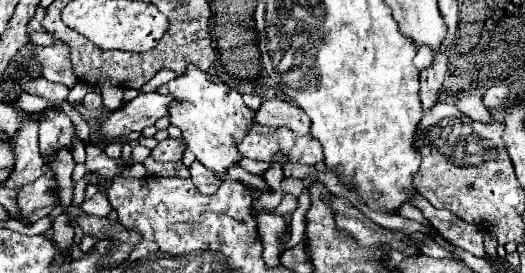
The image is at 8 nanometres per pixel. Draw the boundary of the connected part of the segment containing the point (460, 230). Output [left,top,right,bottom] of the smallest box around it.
[414,195,484,257]

